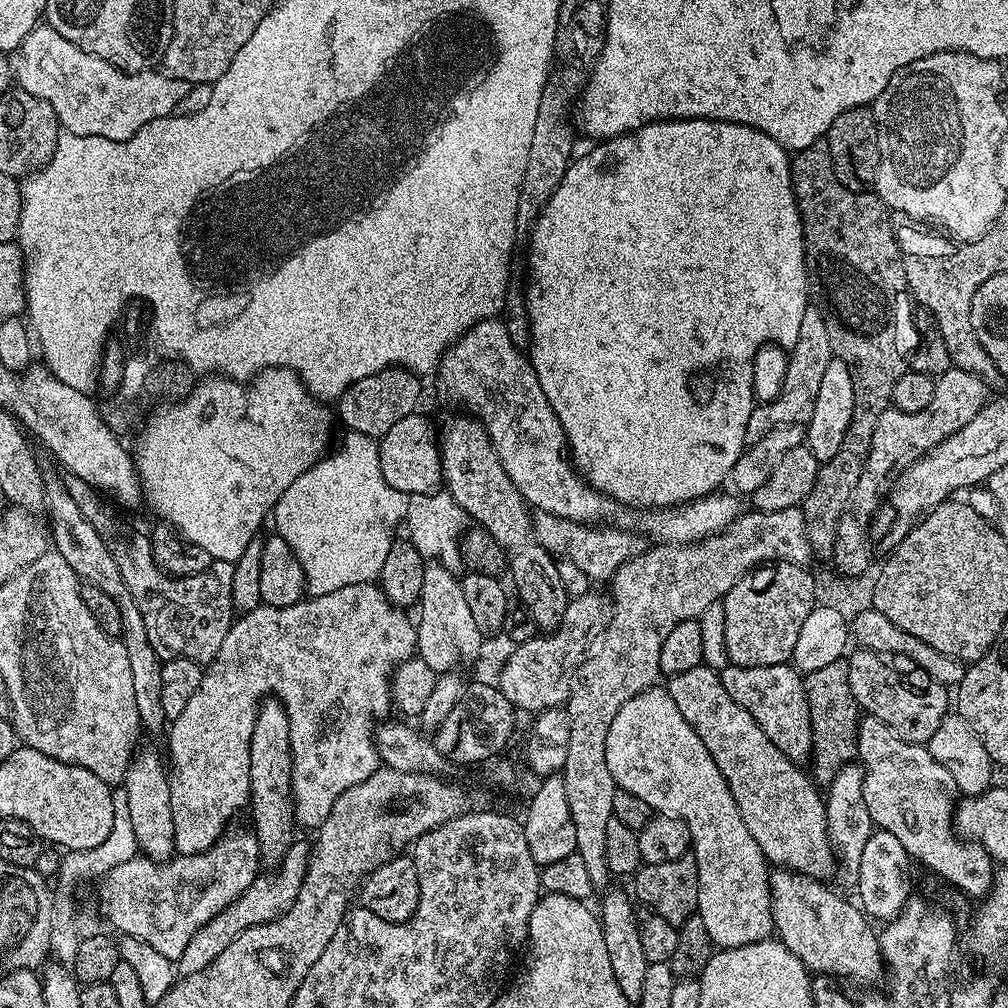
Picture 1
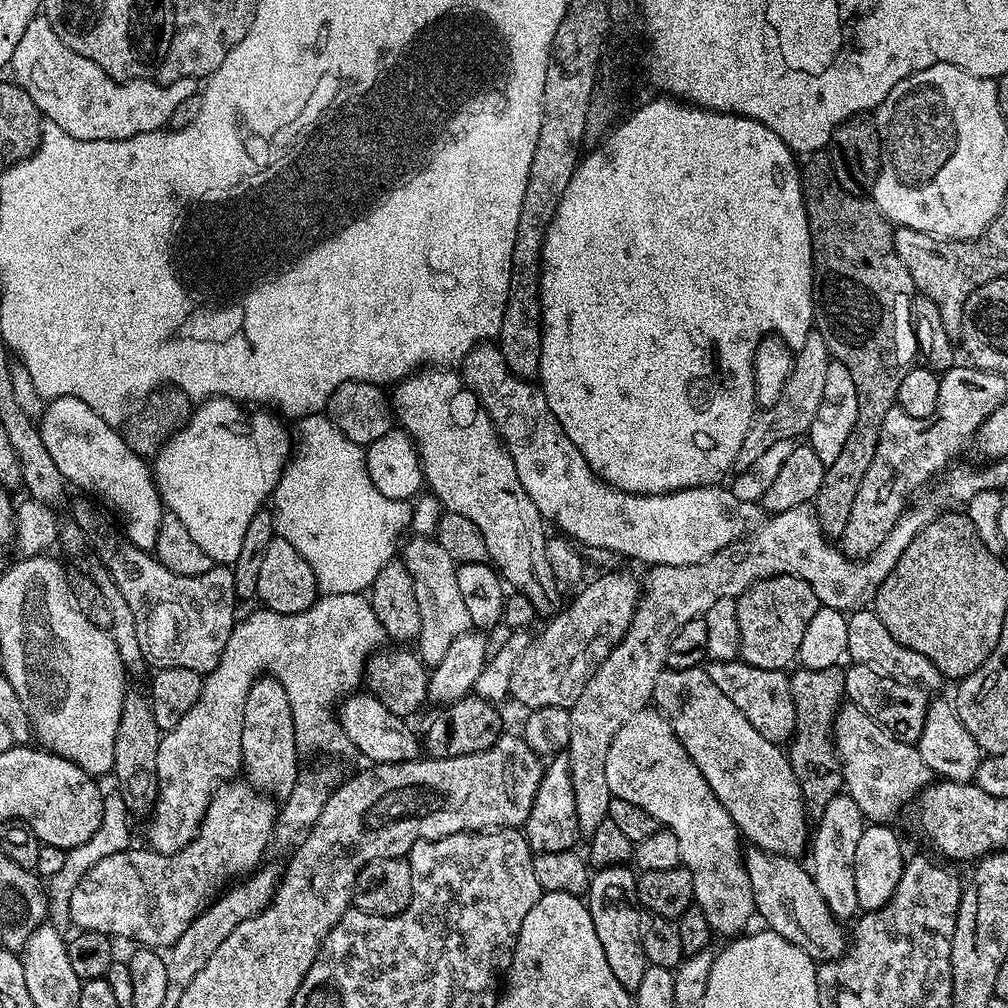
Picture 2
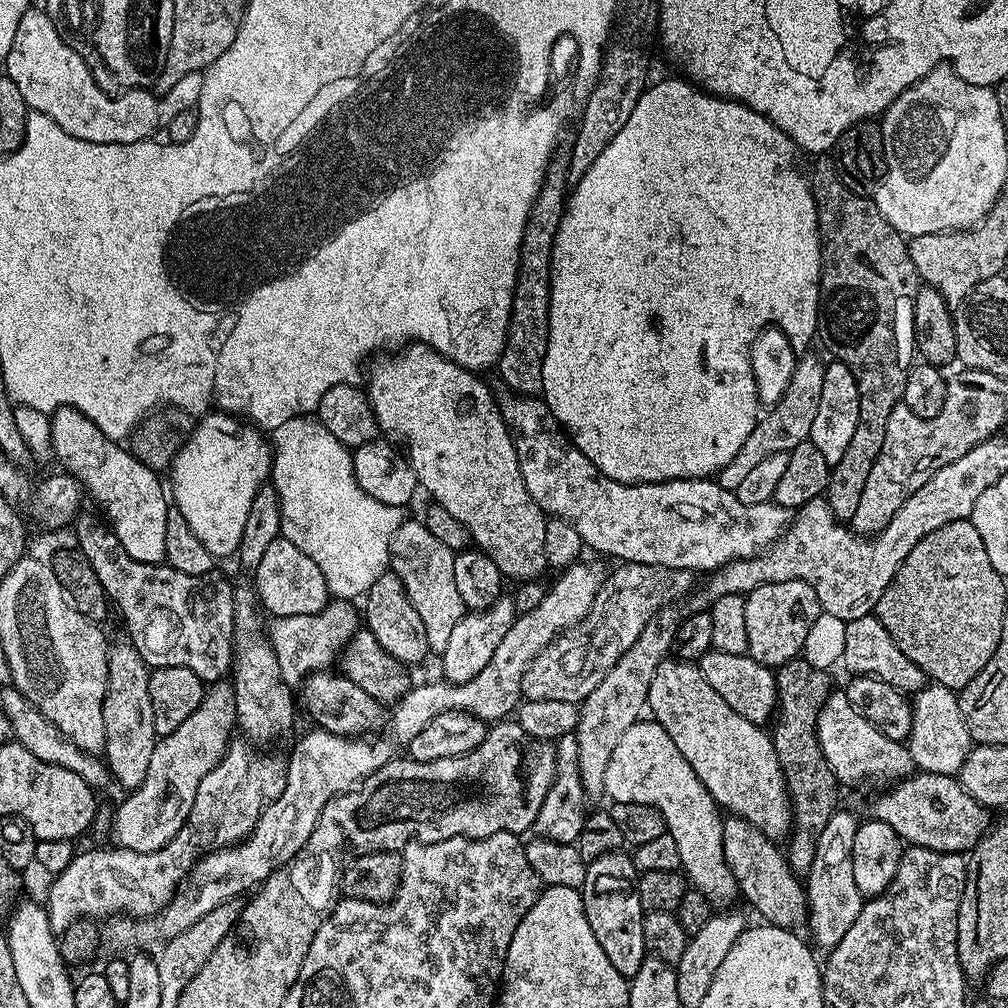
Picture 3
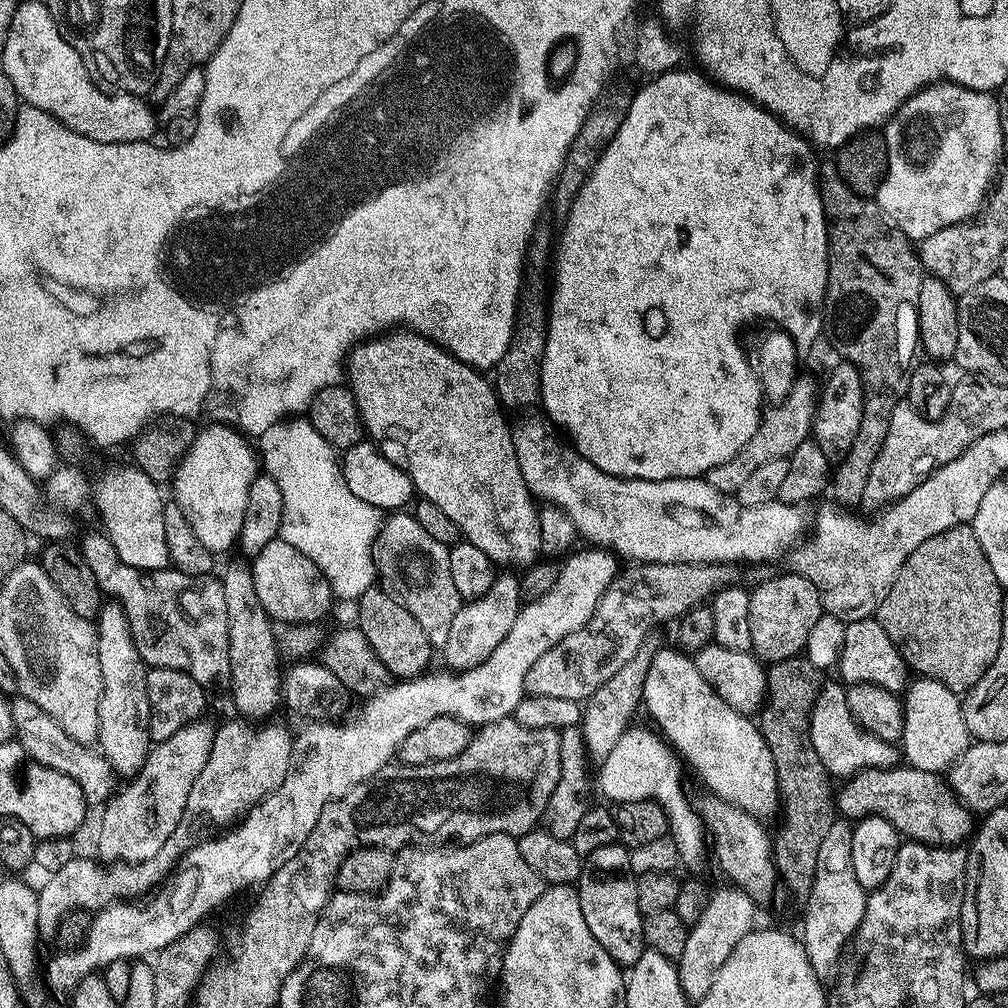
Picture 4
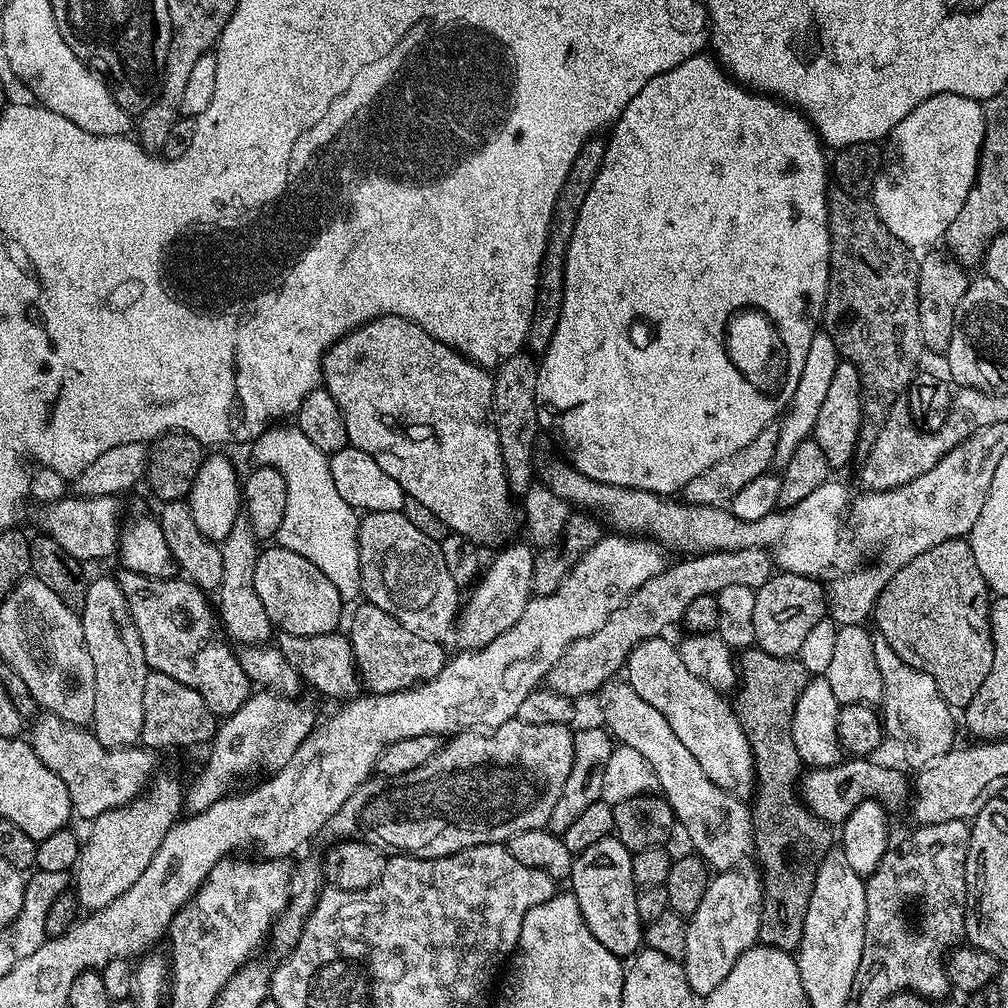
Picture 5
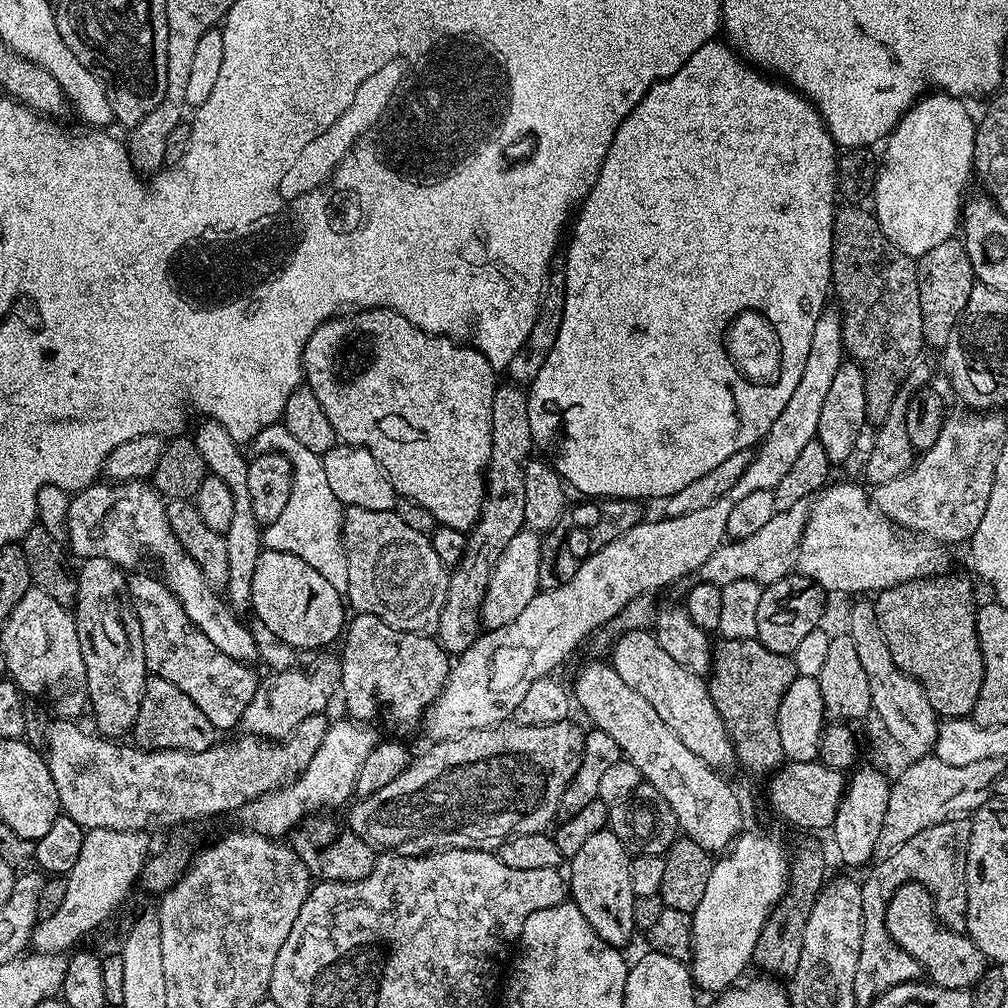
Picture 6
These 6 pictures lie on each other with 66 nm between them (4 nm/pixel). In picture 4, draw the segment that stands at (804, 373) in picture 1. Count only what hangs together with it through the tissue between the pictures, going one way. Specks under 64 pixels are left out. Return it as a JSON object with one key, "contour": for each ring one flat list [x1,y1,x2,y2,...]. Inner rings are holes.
{"contour":[[798,378,792,383,792,389,788,391,786,399,773,403,760,418,758,430,754,430,750,442,730,458,730,462,722,462,722,466,714,466,714,470,706,473,706,479,714,490,734,494,742,490,742,482,758,470,758,466,766,466,766,462,775,460,787,460,798,446,802,446,804,440,809,439,812,431,812,420,816,416,814,405,814,388,805,378]]}

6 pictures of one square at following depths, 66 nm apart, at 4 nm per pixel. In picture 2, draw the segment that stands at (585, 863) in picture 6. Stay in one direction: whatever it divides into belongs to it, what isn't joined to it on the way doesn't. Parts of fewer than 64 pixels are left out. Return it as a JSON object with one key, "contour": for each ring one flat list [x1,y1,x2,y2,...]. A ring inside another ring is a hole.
{"contour":[[623,864,604,866,591,873,586,893,590,918,594,922,594,931,598,933,598,942,602,942,606,962,610,962,614,978,618,978,624,989,633,994,642,982,642,974,646,974,650,966,642,950,640,933,642,905,636,893,636,877,637,873]]}

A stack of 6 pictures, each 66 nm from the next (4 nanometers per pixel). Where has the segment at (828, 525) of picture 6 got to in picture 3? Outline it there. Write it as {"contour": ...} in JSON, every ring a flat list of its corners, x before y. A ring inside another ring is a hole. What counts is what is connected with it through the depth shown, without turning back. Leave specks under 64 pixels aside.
{"contour":[[519,394,505,395,505,400,499,401,500,413,508,427,508,433,512,435,514,442,514,450,518,454,518,466,522,470,522,482,526,482,526,490,530,490,530,498,534,498,534,502,549,517,559,518,570,522,570,526,574,526,574,530,578,530,581,541,585,545,588,544,596,552,601,552,604,556,617,556,617,561,627,562,629,564,652,564,655,568,666,568,669,570,687,570,693,574,699,572,711,573,713,570,720,568,723,564,728,564,731,560,749,560,751,556,761,555,765,550,772,547,777,540,784,534,785,528,790,523,789,509,782,505,769,502,766,504,747,504,746,502,738,502,735,492,726,490,719,482,712,482,707,488,704,480,664,480,660,484,623,484,617,480,606,478,594,466,594,462,590,462,590,458,586,458,586,454,582,454,582,450,578,450,572,445,563,428,552,416,552,411,543,399,536,396,521,396]]}

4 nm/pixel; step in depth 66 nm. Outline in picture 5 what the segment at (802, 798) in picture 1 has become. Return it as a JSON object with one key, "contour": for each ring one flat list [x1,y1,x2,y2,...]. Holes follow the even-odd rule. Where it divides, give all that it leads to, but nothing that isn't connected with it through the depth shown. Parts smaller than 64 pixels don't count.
{"contour":[[663,635,651,636,644,640,628,656,626,661,626,683,666,722,670,722,670,730,678,734,678,742,694,754,698,766,722,790,732,796,748,798,753,795,756,786,756,763,748,736,736,717,735,707,728,704,723,695,710,687,702,678,694,678,690,670,686,670,680,657,680,649,675,643,664,640]]}

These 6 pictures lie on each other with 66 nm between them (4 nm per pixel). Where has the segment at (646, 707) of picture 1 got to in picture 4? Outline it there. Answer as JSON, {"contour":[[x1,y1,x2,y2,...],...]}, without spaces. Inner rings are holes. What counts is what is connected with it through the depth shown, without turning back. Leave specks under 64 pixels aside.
{"contour":[[629,727,614,746,614,750,610,750,610,754,603,757,601,764,604,765,598,768,598,792,599,795,601,792,606,799,612,800,608,802,616,804,639,800,658,801,668,816,668,830,678,846,680,859,687,862,706,852,706,834,697,811,693,805,691,808,684,801,684,790,676,774,676,764,668,757,669,749,657,740,642,728]]}

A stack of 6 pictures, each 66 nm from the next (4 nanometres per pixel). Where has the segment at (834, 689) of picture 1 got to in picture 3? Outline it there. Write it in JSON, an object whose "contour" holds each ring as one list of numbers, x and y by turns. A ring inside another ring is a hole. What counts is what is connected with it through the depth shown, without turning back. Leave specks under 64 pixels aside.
{"contour":[[802,658,780,665,776,672,778,711,775,713,770,735,778,754,778,762,782,766,788,798,792,802,792,830,786,840,786,859,792,871,797,874,807,874,810,870,814,862,814,850,818,850,818,838,822,838,826,822,830,822,830,818,838,810,838,781,830,770,816,737,816,723,822,710,822,702,826,702,826,698,834,690,834,684,828,676,831,675,825,669,810,666,810,662]]}

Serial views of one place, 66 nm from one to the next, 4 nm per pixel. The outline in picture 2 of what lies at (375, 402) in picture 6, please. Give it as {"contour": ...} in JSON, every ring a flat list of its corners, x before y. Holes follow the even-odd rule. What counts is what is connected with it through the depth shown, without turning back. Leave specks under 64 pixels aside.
{"contour":[[440,366,417,370,400,380,392,390,390,403,395,419,416,443,420,453,422,480,427,487,428,484,432,487,429,488,431,495,436,496,447,511,462,514,462,518,470,518,472,525,482,534,482,542,486,542,489,561,509,589,526,594,526,598,534,602,537,614,551,613,561,603,562,585,554,578,554,570,550,570,550,561,546,558,548,536,544,532,544,515,538,506,534,506,534,502,530,502,530,494,526,494,522,482,518,482,514,458,510,458,504,449,494,422,480,405,479,398,466,387,459,371,445,370]]}

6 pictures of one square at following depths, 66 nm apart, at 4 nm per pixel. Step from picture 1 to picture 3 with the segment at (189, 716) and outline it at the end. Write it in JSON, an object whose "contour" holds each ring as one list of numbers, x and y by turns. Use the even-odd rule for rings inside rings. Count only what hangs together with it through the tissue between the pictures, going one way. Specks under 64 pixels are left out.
{"contour":[[333,599,318,614,300,614,298,616,277,616,269,619,266,624,268,641,272,643,274,654,278,658,278,666,282,670,285,680,289,682,299,681,314,672,323,672,331,669,331,664,337,663,338,657,344,651,344,645,351,640,358,631,358,612,352,609,353,605,347,600],[213,683,205,691,198,710,194,710,194,714,190,714,190,718,186,718,186,722,182,722,178,730,157,739,154,754,150,754,150,767,146,770,146,778,142,778,140,785,131,789,125,795,128,797,115,806,110,827,111,834,116,835,115,843,135,852,156,852,159,848,166,847,182,830,189,814,194,810,196,791,202,778,206,778,206,774,210,774,212,767,223,758,234,736,232,728,234,732,236,727,236,695,231,683]]}

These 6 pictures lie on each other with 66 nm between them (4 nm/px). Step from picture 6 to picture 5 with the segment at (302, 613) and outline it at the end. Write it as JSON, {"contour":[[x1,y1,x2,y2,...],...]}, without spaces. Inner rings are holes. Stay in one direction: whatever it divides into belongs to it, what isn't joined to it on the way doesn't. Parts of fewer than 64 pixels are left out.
{"contour":[[279,546,268,547,261,551,258,566,254,566,254,590,258,590,262,607,270,614,273,629,286,636,317,636,337,631,341,627,342,601,334,582,302,554]]}

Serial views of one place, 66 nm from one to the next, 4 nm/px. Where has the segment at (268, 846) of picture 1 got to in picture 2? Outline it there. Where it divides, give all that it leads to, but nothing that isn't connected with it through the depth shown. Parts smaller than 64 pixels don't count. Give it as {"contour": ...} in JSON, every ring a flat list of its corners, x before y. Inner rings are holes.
{"contour":[[267,674,256,677,250,694,246,694,242,722,242,772,247,783,277,801,287,800,302,771,300,756,302,752,296,746,294,734,294,714,282,682]]}

